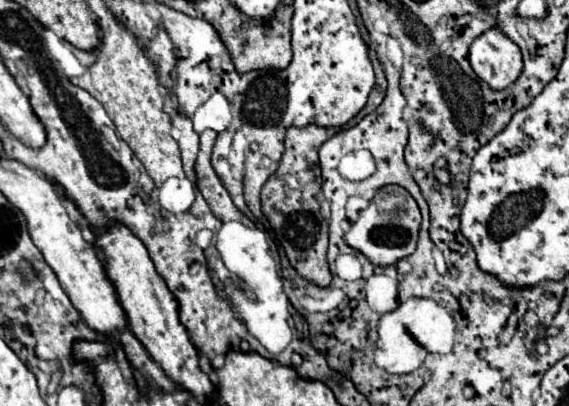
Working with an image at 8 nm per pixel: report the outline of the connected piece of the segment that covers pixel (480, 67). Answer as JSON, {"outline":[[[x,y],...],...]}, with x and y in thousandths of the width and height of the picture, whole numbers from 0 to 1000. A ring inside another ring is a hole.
{"outline":[[[859,71],[831,101],[824,150],[831,175],[870,224],[905,204],[919,175],[912,116],[877,71]]]}

